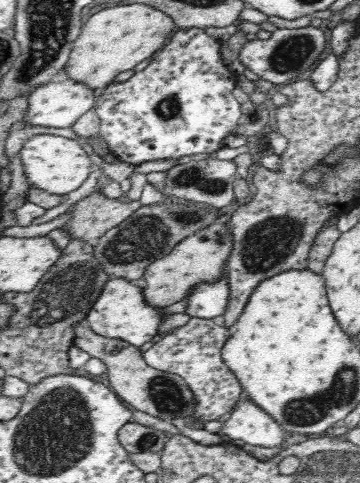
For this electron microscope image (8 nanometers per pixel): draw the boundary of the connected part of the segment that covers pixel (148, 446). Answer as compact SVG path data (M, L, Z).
M136 423L125 424L117 435L128 453L154 452L161 454L167 436L165 432Z

